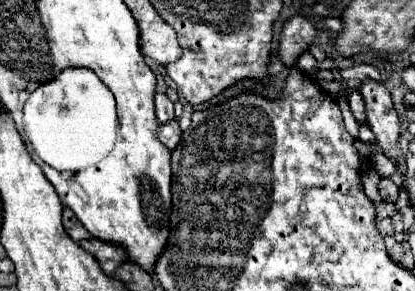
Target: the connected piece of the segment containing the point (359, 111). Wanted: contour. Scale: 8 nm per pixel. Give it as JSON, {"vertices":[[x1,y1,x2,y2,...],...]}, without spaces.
{"vertices":[[357,90,349,94,349,108,351,108,351,112,353,112,353,116,355,116,355,120,357,120,359,124,365,124,365,122,367,122,367,116,365,116,365,104,363,104,363,96,361,96]]}

